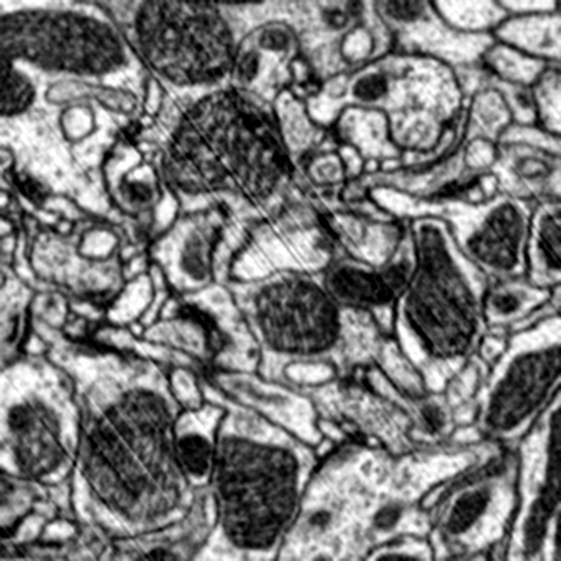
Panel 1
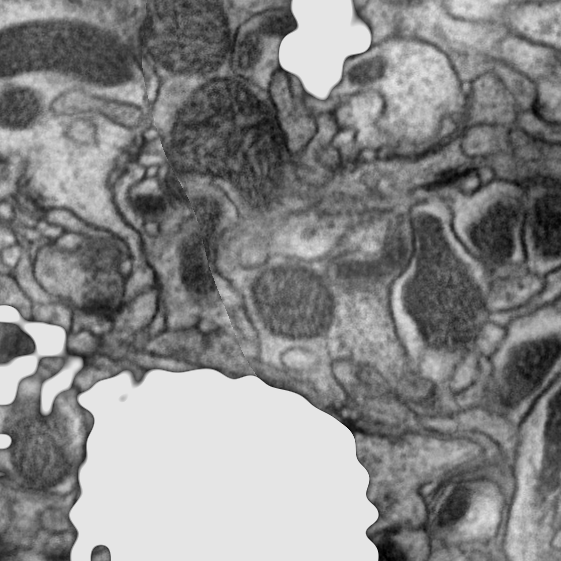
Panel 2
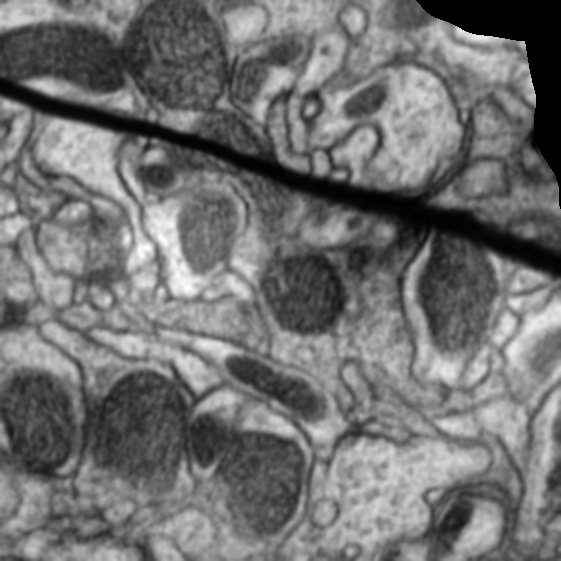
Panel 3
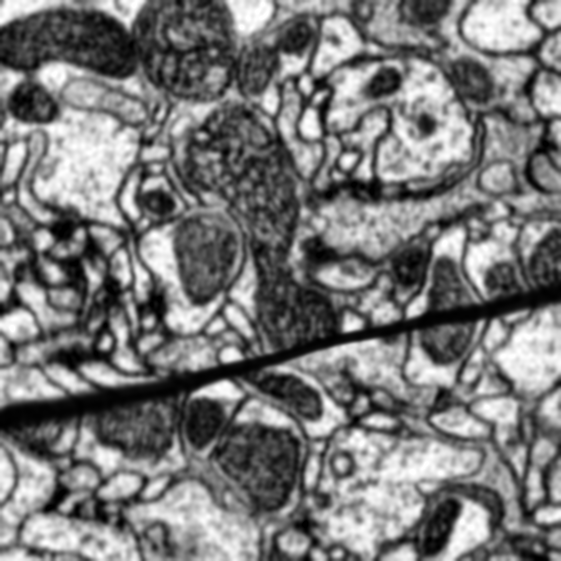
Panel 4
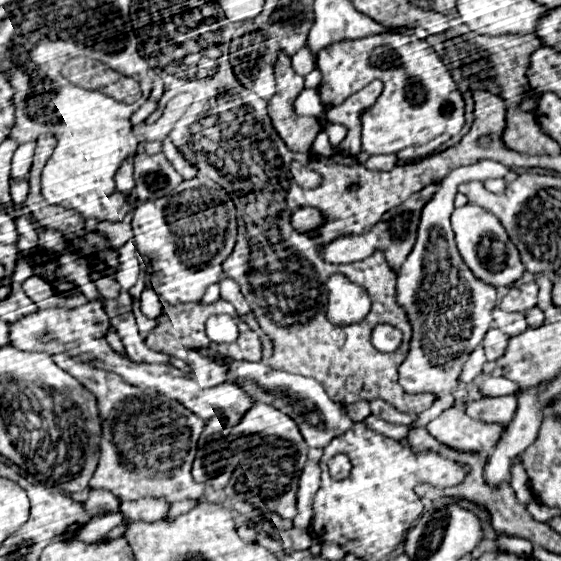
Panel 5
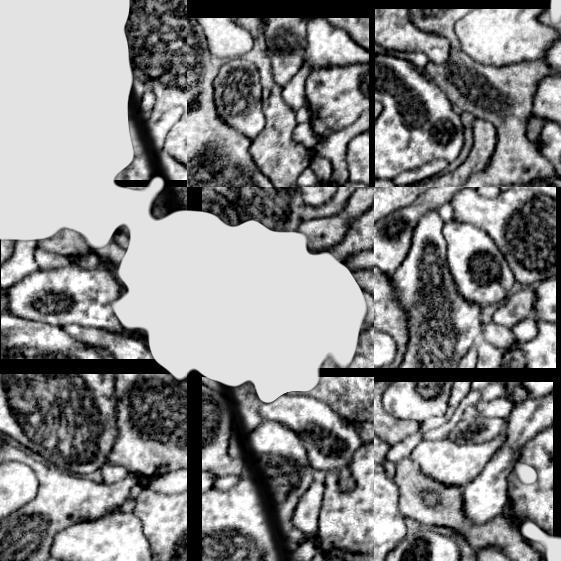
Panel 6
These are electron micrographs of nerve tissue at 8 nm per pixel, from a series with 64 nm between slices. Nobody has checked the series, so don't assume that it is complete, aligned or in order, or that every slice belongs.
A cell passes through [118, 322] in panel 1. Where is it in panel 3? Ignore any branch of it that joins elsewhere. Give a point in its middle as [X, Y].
[148, 278]

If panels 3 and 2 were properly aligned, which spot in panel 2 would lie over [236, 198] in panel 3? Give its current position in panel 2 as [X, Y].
[227, 202]

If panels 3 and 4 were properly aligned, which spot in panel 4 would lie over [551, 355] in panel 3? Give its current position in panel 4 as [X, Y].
[540, 362]

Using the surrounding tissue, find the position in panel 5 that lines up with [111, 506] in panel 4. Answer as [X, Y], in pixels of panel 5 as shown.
[122, 537]

